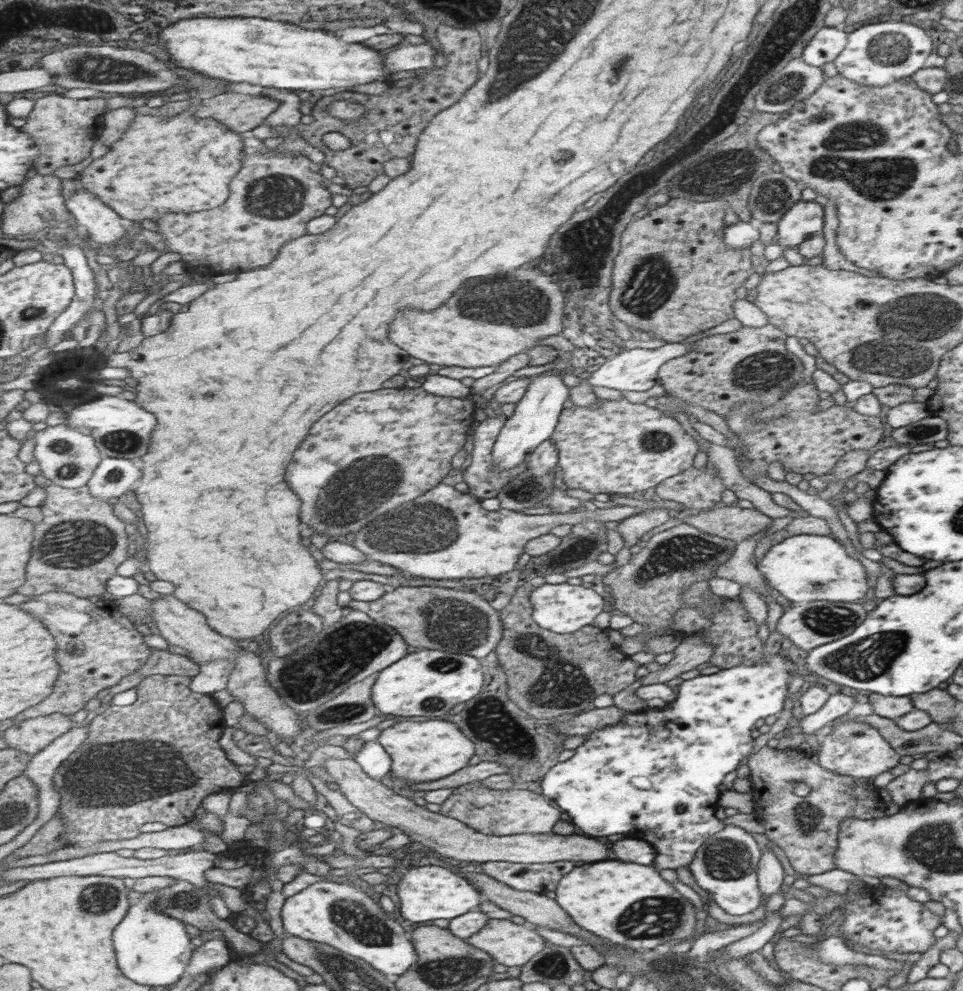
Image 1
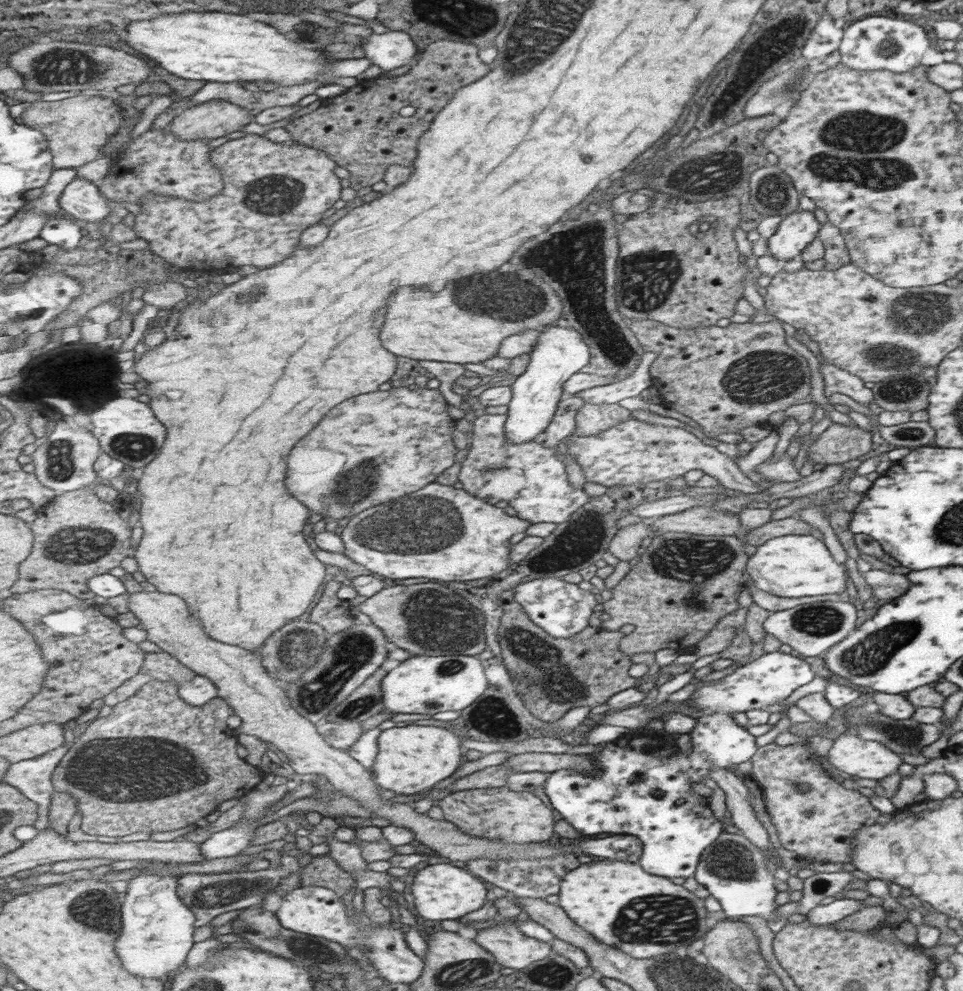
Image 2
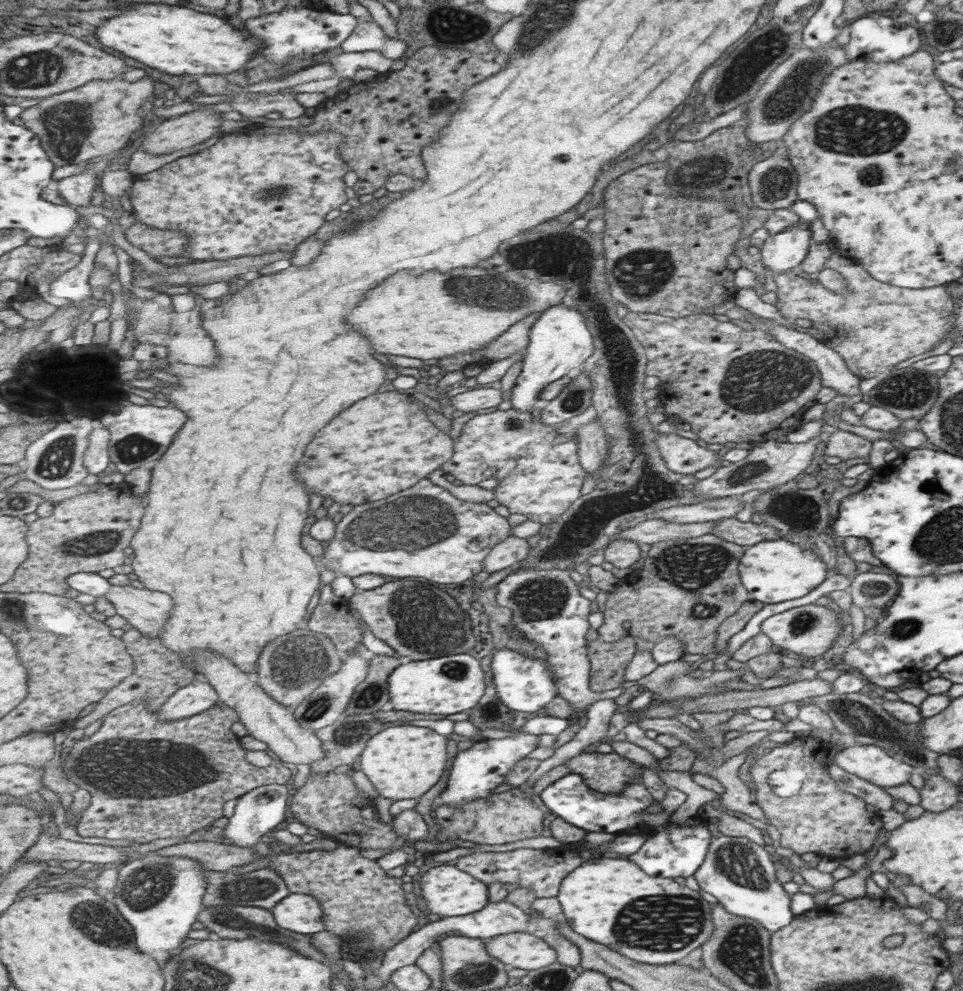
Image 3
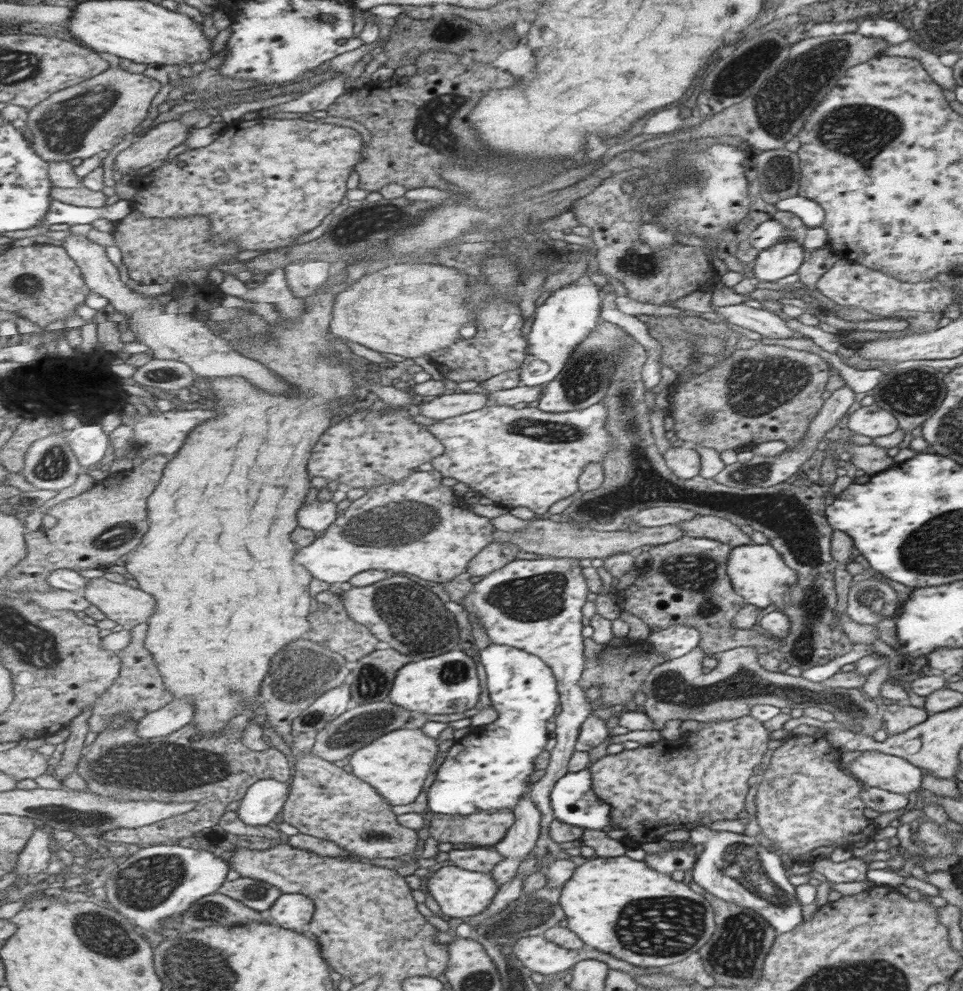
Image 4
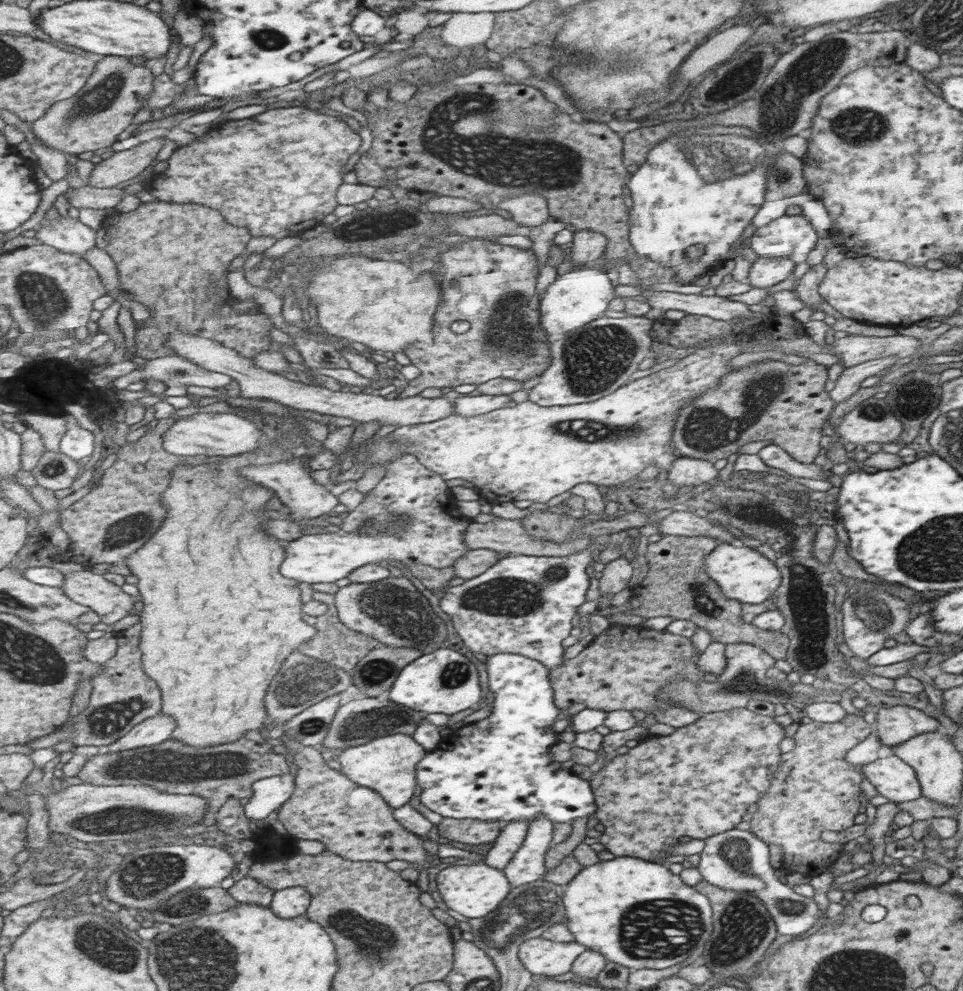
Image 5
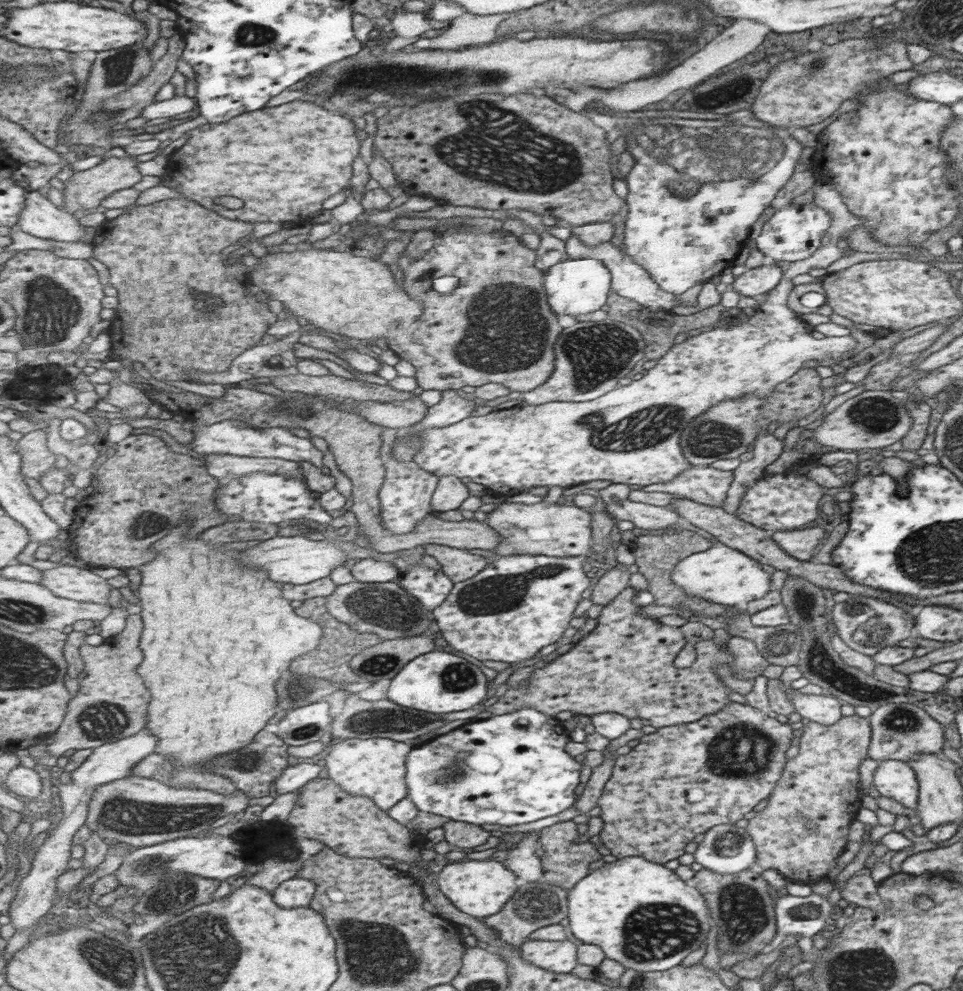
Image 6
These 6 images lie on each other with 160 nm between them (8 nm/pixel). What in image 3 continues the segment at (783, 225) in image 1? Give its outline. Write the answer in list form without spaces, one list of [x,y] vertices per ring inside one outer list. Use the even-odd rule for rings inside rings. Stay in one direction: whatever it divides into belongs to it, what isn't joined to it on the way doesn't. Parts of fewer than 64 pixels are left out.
[[[798,222],[777,234],[769,235],[759,247],[763,268],[778,275],[797,266],[805,258],[811,243],[808,225],[809,223]]]

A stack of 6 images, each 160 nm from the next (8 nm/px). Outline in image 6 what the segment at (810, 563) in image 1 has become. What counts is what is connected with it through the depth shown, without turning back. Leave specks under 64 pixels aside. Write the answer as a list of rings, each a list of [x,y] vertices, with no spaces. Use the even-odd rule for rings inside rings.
[[[717,541],[708,550],[681,559],[673,567],[670,578],[691,597],[731,607],[744,606],[746,602],[763,598],[769,590],[769,575],[752,557],[747,558],[745,553]]]

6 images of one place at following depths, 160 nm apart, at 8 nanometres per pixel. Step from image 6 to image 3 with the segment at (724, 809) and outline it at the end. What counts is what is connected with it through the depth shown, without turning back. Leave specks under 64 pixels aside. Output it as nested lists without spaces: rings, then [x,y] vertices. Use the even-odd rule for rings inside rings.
[[[587,750],[567,759],[564,765],[570,774],[579,775],[590,789],[611,794],[625,790],[633,777],[641,776],[643,768],[614,752],[603,754]]]

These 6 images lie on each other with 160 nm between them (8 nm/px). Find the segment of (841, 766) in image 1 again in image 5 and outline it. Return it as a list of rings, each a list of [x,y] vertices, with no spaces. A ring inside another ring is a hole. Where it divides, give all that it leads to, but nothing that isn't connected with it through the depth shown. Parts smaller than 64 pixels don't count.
[[[895,755],[873,760],[861,766],[861,770],[865,773],[865,778],[874,786],[875,794],[884,796],[889,801],[907,802],[922,796],[915,771]]]

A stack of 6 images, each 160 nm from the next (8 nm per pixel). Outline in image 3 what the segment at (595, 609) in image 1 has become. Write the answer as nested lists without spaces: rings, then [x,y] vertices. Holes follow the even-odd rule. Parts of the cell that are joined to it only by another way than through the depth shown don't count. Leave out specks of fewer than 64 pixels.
[[[520,568],[506,575],[495,587],[496,604],[508,608],[513,624],[529,640],[529,644],[546,652],[546,660],[556,676],[556,693],[564,697],[573,708],[572,716],[567,718],[568,725],[581,720],[581,712],[585,712],[596,700],[614,699],[625,692],[624,688],[595,693],[589,690],[588,650],[585,650],[585,632],[590,628],[587,626],[589,600],[577,592],[568,569]]]

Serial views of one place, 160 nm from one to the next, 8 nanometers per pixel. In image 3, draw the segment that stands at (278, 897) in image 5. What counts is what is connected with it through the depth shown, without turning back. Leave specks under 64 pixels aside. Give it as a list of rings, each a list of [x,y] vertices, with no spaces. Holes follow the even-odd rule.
[[[291,894],[272,910],[277,925],[299,934],[317,934],[325,929],[324,909],[319,899],[305,894]]]

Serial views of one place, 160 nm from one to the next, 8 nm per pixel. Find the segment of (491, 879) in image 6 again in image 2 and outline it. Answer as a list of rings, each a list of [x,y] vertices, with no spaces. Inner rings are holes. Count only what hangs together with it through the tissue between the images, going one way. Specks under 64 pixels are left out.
[[[437,863],[422,868],[413,879],[411,887],[414,903],[419,916],[428,921],[459,921],[475,911],[479,911],[491,896],[492,890],[466,868],[458,868],[447,863]]]

